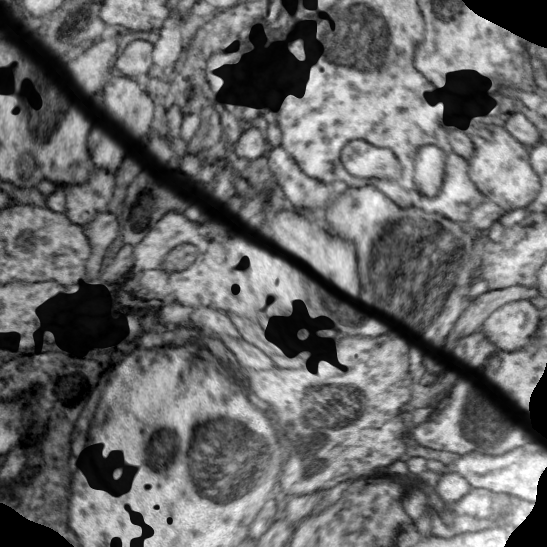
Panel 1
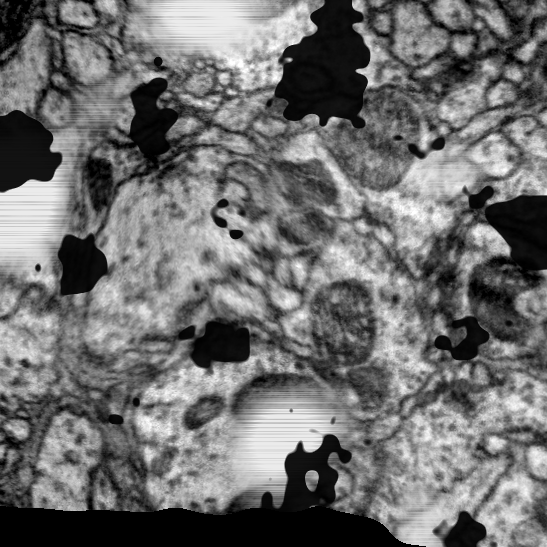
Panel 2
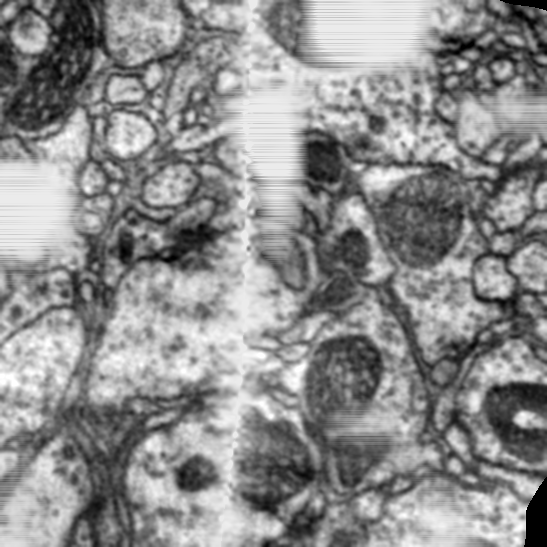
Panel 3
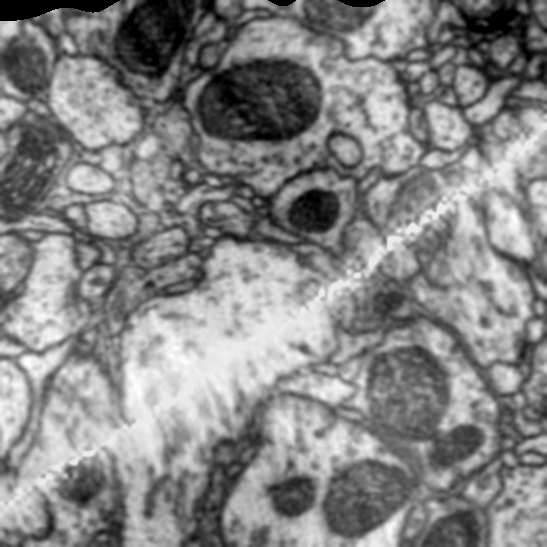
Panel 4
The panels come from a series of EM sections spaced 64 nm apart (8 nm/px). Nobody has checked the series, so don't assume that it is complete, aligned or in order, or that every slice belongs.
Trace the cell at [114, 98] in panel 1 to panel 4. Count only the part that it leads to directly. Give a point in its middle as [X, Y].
[111, 221]

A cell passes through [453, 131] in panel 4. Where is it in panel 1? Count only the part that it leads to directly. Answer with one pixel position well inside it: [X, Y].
[503, 173]

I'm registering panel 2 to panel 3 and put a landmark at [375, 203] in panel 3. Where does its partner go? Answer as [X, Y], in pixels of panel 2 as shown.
[333, 134]

